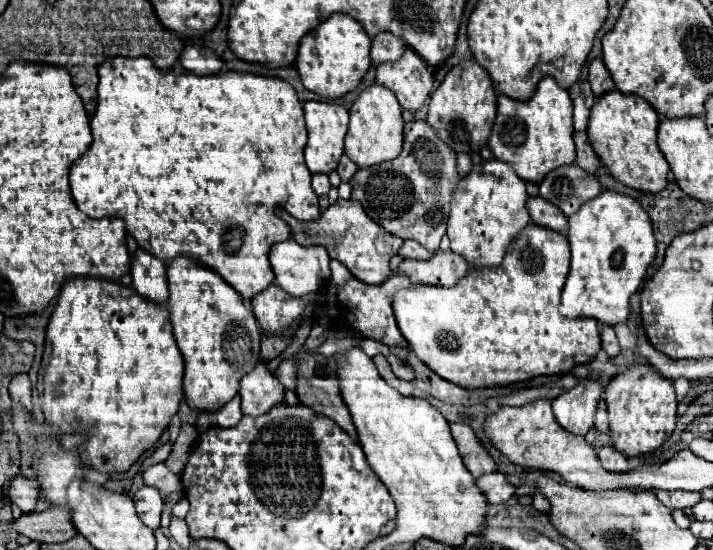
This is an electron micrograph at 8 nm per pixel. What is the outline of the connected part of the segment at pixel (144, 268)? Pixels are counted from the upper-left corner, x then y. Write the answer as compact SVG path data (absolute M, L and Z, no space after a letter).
M138 249L132 255L132 281L134 289L152 299L154 303L164 305L168 301L168 283L166 283L166 265L154 255Z

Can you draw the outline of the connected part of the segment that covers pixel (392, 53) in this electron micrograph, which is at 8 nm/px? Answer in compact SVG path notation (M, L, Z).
M380 33L372 39L372 61L380 65L384 61L396 61L404 55L406 43L392 33Z

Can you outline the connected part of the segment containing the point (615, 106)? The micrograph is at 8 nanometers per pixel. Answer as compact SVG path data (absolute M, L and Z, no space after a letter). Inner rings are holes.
M610 91L608 95L596 99L586 133L596 155L616 181L642 193L660 193L668 185L670 167L656 143L658 123L658 113L648 101L638 95Z

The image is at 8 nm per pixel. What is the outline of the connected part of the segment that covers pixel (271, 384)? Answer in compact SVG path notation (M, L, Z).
M258 363L252 373L242 377L240 397L242 397L242 413L258 417L268 413L278 403L284 403L284 387L264 367L264 363Z

